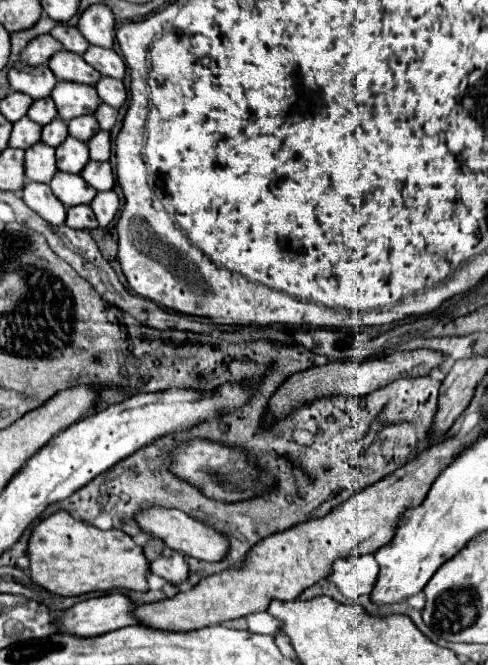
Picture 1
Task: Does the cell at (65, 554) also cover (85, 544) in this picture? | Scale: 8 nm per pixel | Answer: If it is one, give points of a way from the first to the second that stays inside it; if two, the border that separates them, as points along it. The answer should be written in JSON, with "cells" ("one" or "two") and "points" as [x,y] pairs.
{"cells":"one","points":[[75,553]]}

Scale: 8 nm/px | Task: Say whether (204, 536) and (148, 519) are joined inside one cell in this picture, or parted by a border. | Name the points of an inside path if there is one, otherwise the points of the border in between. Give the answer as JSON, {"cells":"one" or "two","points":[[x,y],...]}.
{"cells":"one","points":[[176,535]]}

